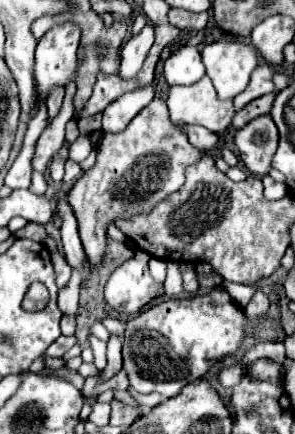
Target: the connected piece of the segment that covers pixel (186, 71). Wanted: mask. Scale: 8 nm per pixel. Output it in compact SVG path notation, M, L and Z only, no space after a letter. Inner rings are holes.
M181 46L163 62L163 76L167 84L193 84L205 76L201 54L195 46Z

